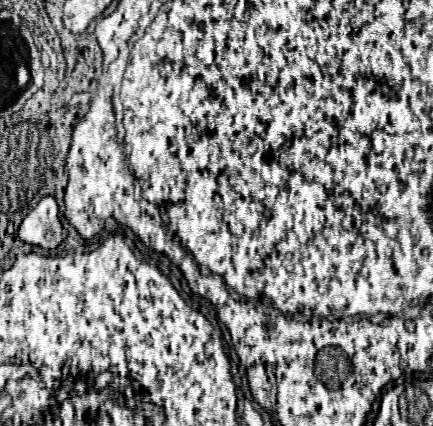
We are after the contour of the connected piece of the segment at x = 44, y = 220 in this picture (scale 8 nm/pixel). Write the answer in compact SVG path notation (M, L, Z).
M46 196L22 220L18 238L26 244L54 250L62 242L62 224L58 218L58 204L54 196Z

